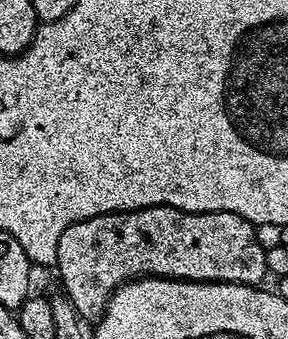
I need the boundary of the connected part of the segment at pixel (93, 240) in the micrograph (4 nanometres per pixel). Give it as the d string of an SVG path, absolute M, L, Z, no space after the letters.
M150 206L149 208L133 208L131 210L110 210L101 216L85 216L82 222L68 225L67 230L58 238L58 254L54 258L54 268L60 271L60 280L64 283L63 295L71 300L76 315L84 322L95 322L103 316L110 298L117 288L127 284L130 280L138 280L142 276L164 276L168 280L193 280L194 282L230 282L231 284L259 285L263 276L269 275L266 266L266 248L260 245L260 236L257 225L252 224L246 218L238 218L238 214L230 214L226 210L185 210L183 208L171 208L162 206Z

